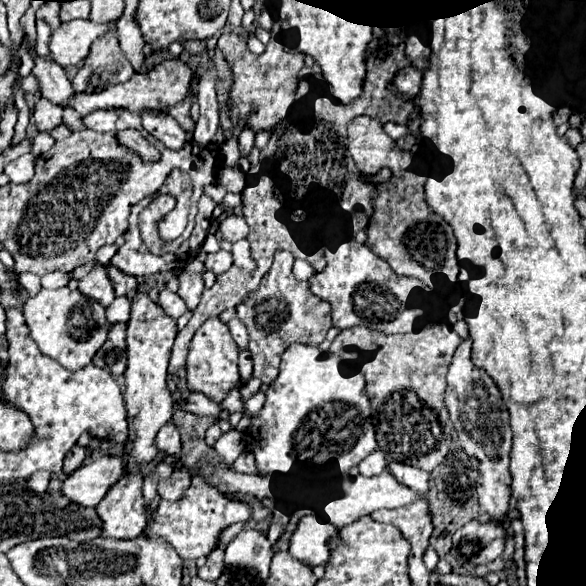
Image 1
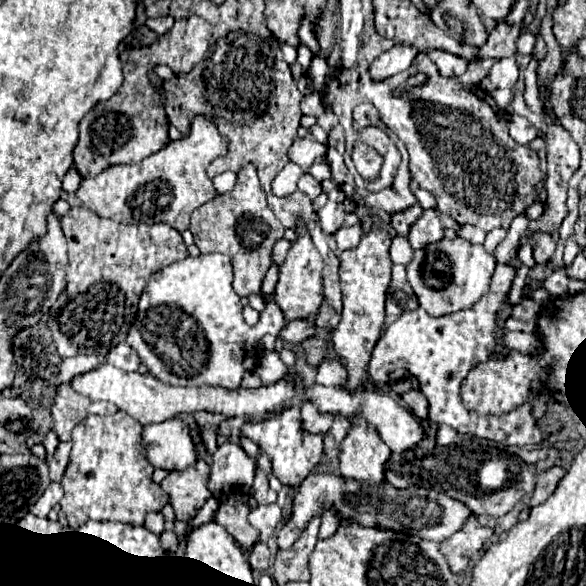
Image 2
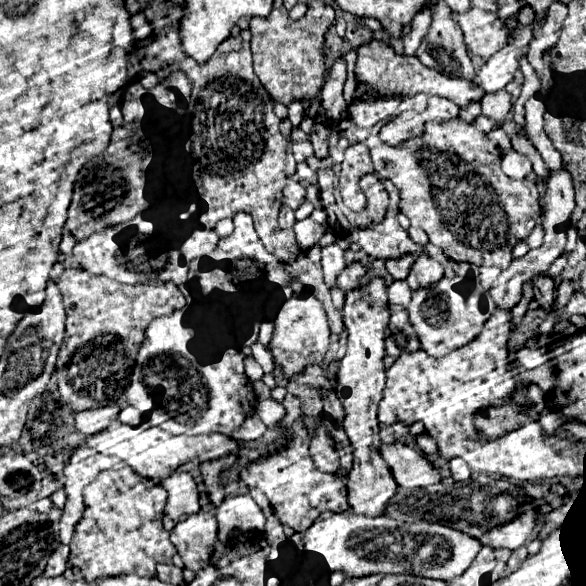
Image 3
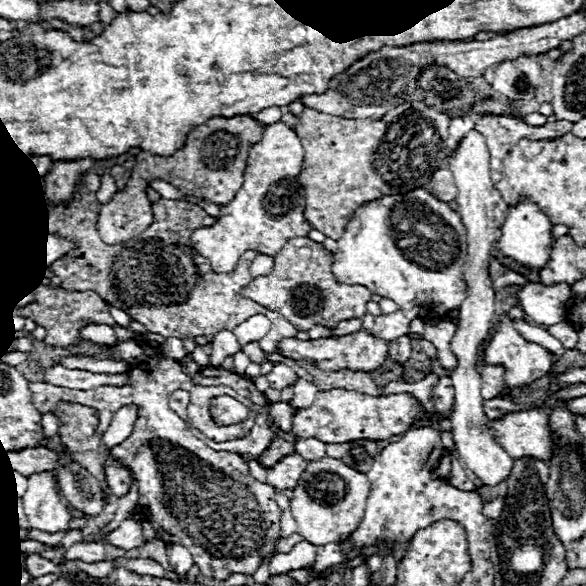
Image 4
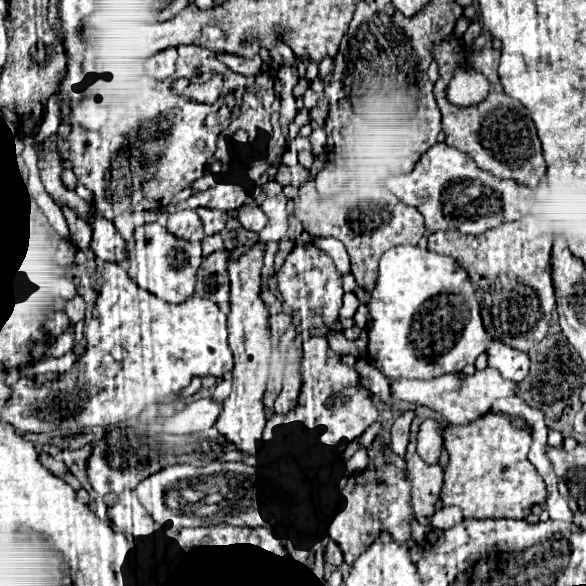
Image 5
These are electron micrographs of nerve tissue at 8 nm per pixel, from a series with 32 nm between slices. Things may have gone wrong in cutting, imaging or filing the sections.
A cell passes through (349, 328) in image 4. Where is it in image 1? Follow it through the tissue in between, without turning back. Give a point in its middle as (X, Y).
(246, 366)

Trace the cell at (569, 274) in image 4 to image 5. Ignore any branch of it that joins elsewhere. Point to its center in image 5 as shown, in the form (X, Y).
(427, 480)

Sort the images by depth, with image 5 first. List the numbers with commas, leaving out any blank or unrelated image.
5, 3, 1, 2, 4

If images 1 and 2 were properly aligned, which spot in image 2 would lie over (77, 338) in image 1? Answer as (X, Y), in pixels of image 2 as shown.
(437, 287)

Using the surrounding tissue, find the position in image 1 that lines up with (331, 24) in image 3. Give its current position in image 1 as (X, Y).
(220, 53)

